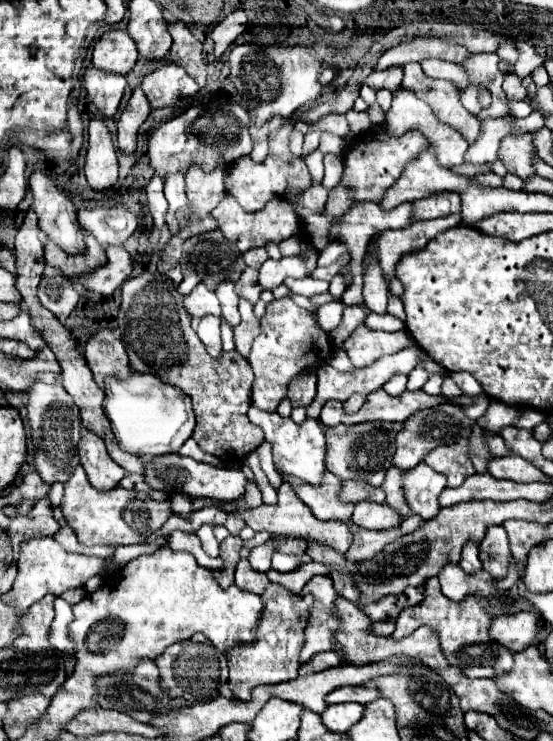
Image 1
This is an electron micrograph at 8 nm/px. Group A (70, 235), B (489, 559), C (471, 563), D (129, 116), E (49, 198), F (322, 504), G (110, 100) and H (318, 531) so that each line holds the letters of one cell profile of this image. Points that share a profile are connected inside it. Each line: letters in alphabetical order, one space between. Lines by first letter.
A E
B
C
D
F
G
H

